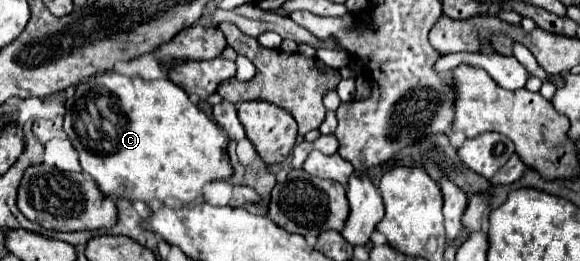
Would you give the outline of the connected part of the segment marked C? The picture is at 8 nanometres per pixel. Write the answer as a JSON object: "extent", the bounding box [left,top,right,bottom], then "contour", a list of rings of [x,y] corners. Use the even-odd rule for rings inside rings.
{"extent":[63,72,233,206],"contour":[[[117,72],[89,78],[77,86],[75,94],[65,102],[65,124],[63,130],[69,136],[73,148],[79,152],[83,172],[87,172],[109,198],[127,198],[139,202],[161,202],[173,200],[183,206],[203,198],[203,186],[215,180],[229,180],[233,166],[227,154],[225,132],[203,112],[175,82],[143,80],[139,76],[123,76]]]}

